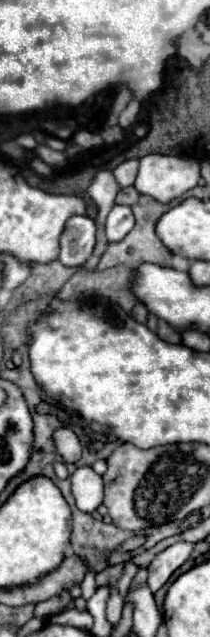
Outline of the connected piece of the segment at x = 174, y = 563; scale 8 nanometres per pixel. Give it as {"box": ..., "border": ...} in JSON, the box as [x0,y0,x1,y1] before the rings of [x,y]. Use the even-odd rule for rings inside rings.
{"box":[148,543,192,593],"border":[[[176,543],[168,547],[166,551],[158,553],[154,561],[148,567],[148,587],[156,593],[168,579],[170,575],[190,557],[192,553],[192,543]]]}

